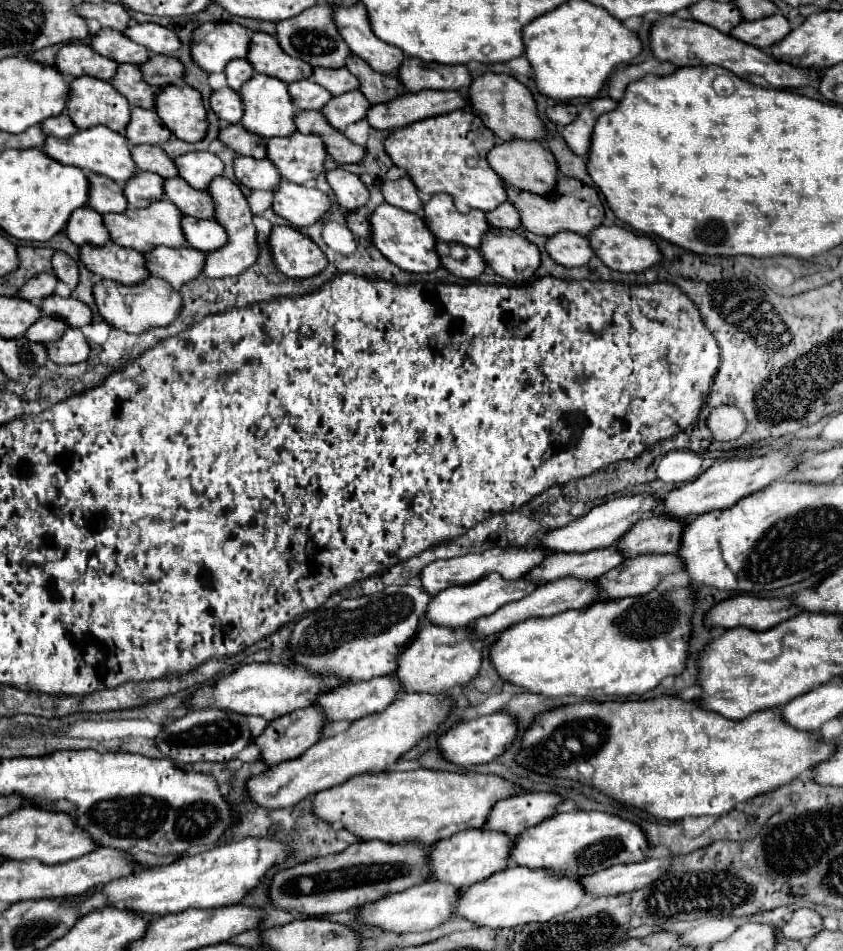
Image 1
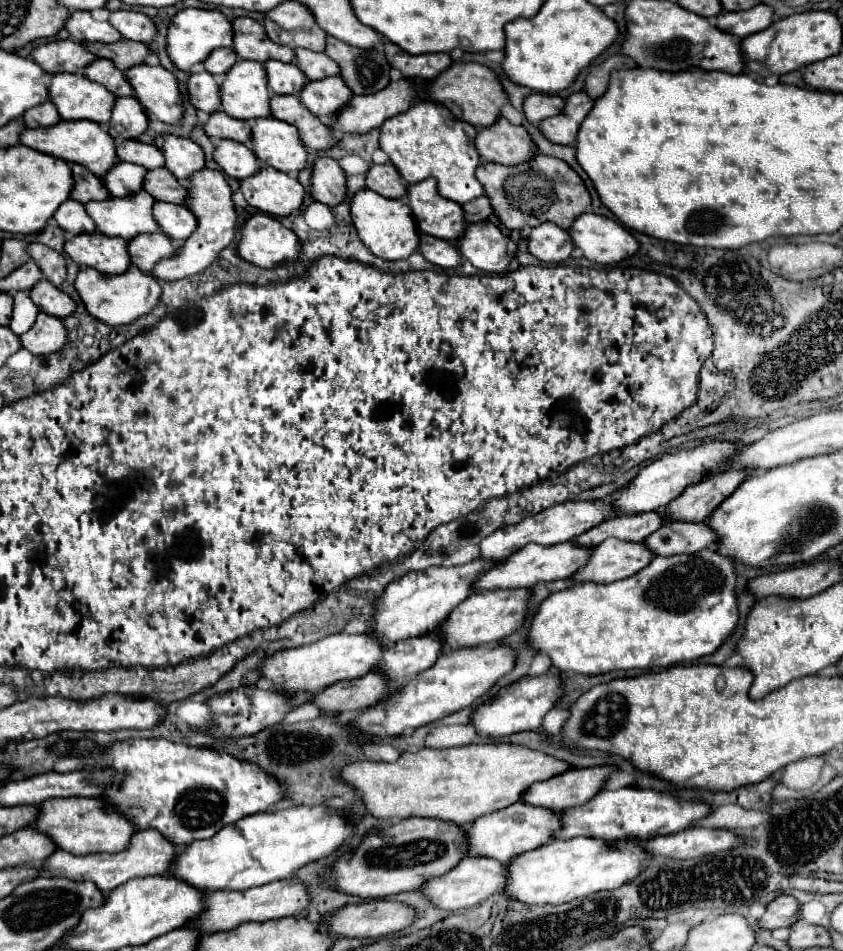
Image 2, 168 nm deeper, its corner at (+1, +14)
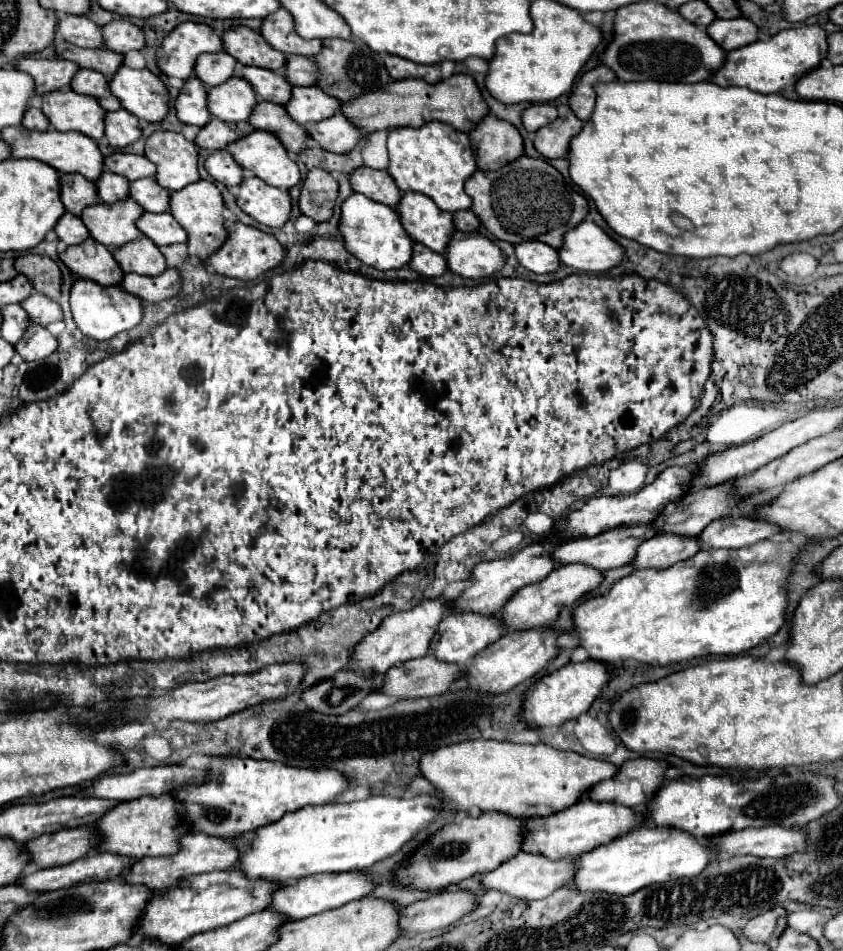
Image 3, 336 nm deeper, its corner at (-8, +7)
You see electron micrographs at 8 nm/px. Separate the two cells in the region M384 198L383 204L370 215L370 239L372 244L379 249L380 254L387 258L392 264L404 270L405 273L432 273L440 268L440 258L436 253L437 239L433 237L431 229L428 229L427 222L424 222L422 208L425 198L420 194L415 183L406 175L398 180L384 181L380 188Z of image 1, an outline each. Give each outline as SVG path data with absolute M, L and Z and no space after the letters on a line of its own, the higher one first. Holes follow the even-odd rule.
M408 175L394 181L382 180L380 190L385 197L386 204L392 204L392 206L397 206L397 208L402 208L407 212L423 214L422 208L425 198Z
M380 204L370 215L370 239L380 254L405 273L432 273L440 268L436 253L437 239L433 237L423 214L407 212L392 204Z

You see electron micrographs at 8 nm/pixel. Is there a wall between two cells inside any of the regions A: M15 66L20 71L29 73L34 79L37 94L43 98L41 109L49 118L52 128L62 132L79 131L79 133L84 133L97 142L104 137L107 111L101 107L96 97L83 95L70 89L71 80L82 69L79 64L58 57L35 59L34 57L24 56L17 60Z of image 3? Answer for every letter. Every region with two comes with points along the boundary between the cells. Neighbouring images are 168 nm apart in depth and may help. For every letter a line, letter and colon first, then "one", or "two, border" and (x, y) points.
A: two, border (69, 88), (50, 90), (42, 96)

